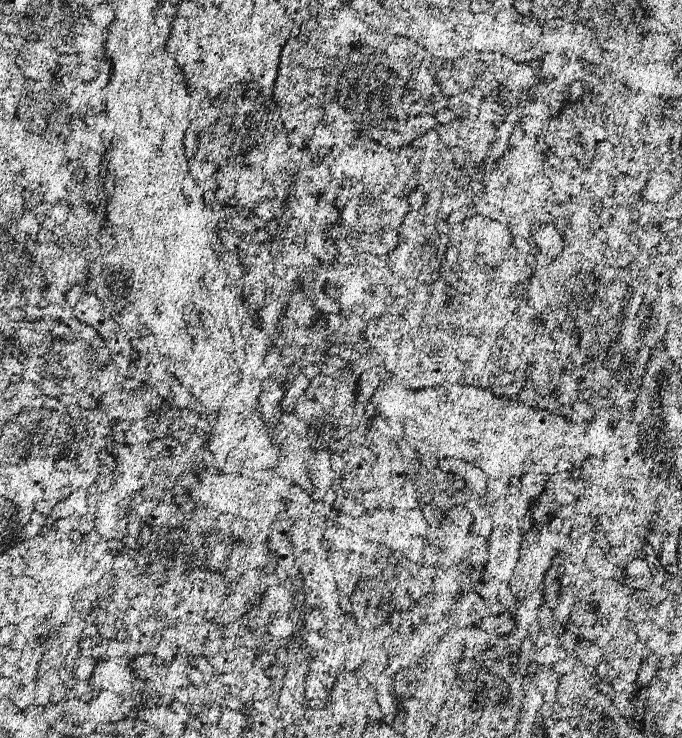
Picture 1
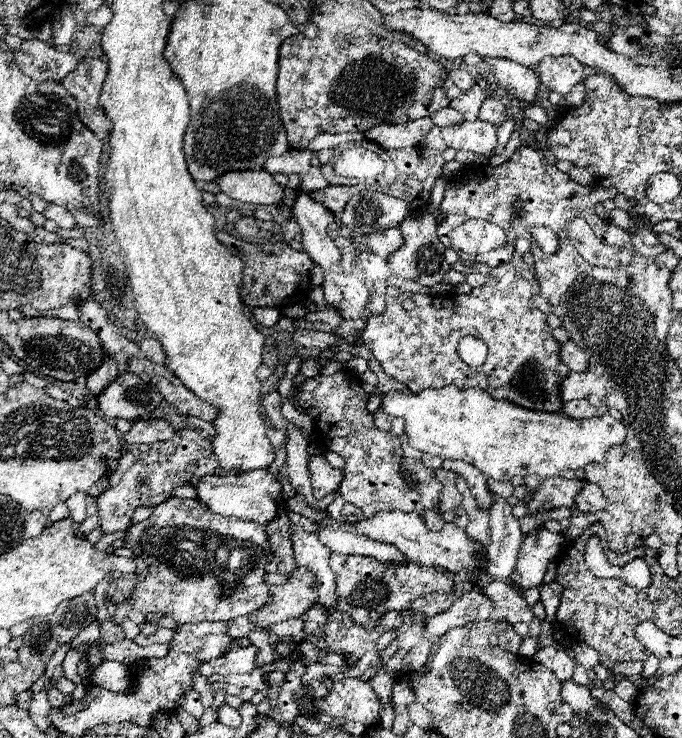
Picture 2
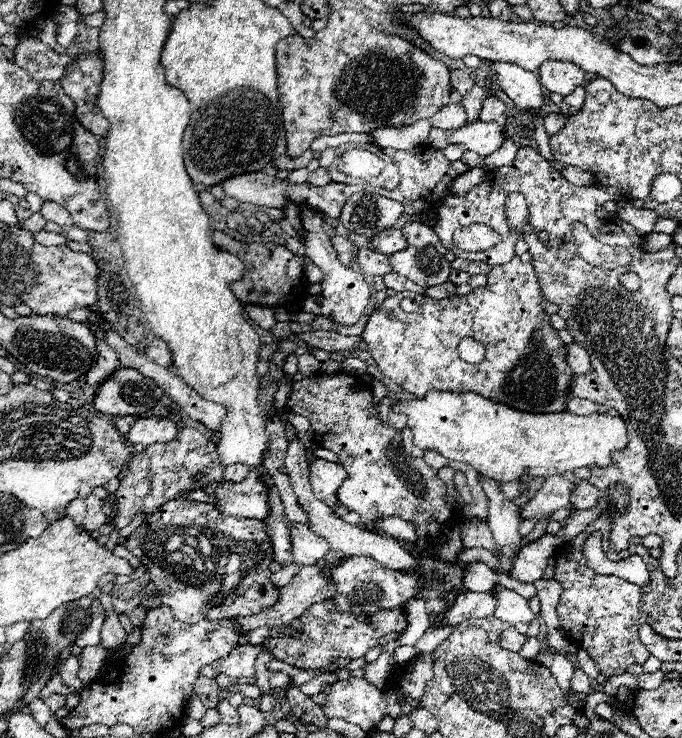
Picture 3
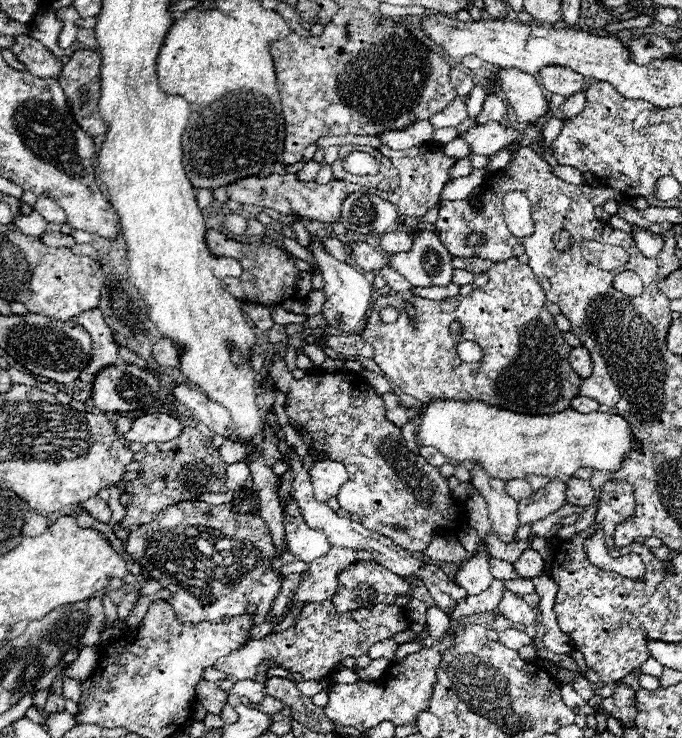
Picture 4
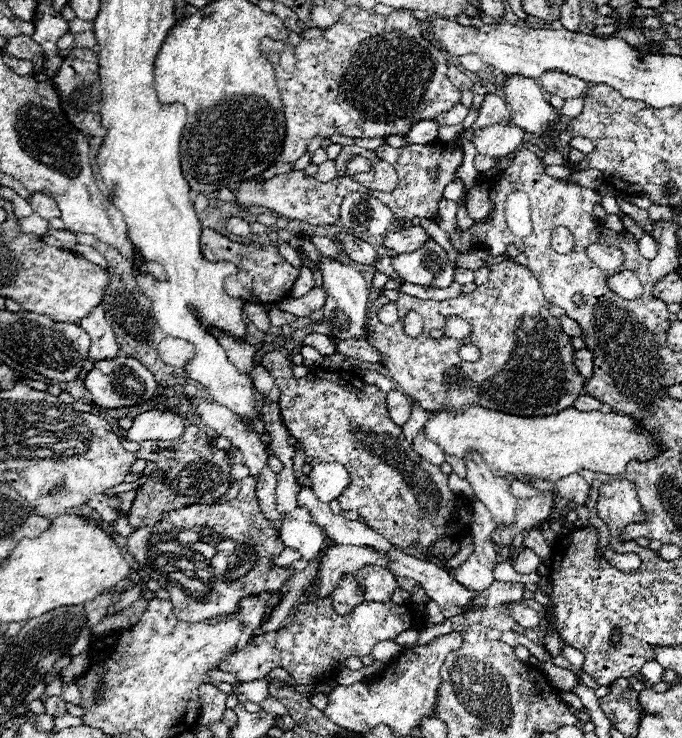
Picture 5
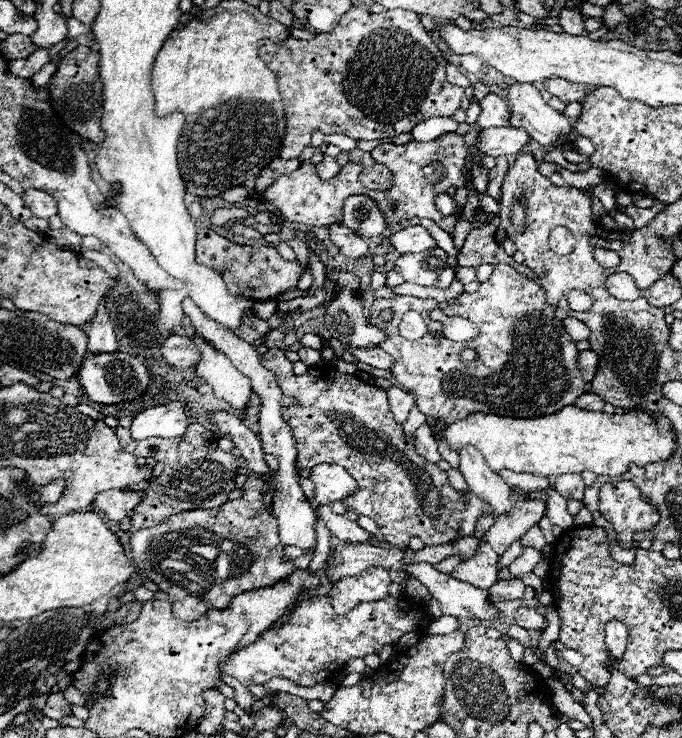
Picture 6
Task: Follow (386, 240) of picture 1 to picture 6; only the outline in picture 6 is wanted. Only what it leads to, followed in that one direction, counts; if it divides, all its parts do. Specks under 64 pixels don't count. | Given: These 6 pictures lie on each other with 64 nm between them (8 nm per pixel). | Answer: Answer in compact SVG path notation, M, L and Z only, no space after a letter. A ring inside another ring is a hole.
M408 226L396 234L390 236L390 242L400 254L418 254L430 248L436 248L436 240L430 236L430 232L422 226Z

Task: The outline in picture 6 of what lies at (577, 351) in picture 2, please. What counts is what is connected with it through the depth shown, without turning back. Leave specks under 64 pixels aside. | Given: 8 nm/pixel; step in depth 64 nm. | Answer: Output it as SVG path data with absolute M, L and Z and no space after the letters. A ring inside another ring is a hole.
M582 350L580 352L580 358L578 358L578 366L584 374L584 380L586 382L592 382L594 376L596 376L596 370L598 370L598 354L592 352L592 350Z

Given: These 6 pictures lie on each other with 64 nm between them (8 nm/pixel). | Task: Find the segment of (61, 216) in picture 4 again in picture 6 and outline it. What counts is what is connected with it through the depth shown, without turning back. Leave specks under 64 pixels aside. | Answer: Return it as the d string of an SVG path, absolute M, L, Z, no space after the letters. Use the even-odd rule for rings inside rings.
M26 190L22 200L26 202L26 206L30 208L30 212L36 216L36 218L50 218L50 216L56 216L58 214L58 208L56 208L56 200L46 194L46 192L40 192L40 190Z

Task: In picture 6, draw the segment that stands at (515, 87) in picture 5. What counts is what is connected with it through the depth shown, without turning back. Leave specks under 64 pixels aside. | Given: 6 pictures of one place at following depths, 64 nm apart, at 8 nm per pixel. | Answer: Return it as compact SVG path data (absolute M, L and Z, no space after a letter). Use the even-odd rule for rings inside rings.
M514 84L508 90L510 126L524 128L538 144L552 146L560 138L568 142L572 126L566 116L552 110L532 84Z

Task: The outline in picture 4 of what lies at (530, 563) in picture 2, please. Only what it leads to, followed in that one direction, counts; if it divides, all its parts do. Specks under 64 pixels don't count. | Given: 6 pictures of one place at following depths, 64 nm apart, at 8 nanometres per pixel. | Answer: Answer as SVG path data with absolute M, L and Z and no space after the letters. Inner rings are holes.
M524 550L522 556L514 562L514 570L522 576L522 578L536 578L540 576L544 568L544 560L536 550Z

